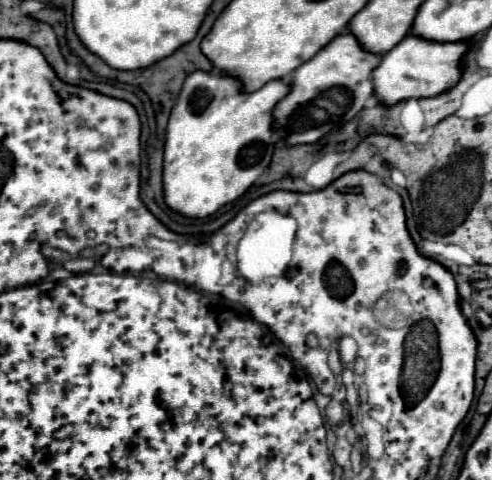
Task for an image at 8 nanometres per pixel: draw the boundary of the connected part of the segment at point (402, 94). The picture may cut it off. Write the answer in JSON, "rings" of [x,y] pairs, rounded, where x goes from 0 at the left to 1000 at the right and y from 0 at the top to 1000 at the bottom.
{"rings":[[[827,73],[819,85],[811,85],[791,110],[774,119],[774,131],[758,144],[754,169],[758,169],[758,198],[787,223],[807,219],[823,206],[848,206],[848,202],[884,202],[913,181],[921,181],[933,160],[933,127],[949,106],[949,90],[880,90],[880,85],[856,85],[852,77]]]}

